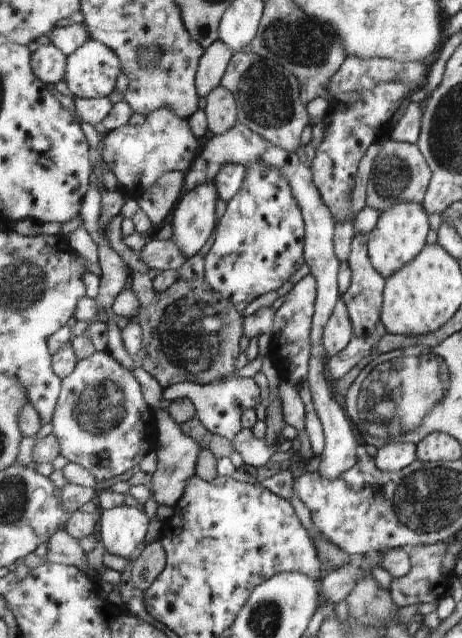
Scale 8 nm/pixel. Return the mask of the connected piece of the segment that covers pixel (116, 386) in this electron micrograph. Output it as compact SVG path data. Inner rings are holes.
M108 350L78 360L74 370L63 379L51 422L60 455L88 469L97 482L133 469L159 445L156 413L145 401L140 382Z

